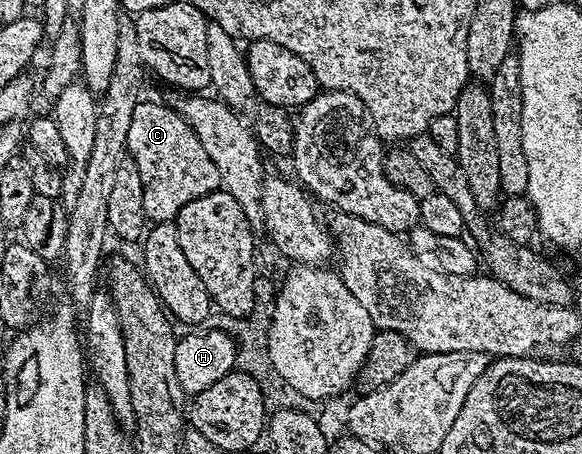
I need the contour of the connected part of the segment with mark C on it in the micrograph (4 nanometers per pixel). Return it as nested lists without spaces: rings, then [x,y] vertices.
[[[141,102],[133,110],[127,139],[129,158],[141,170],[141,186],[145,198],[145,214],[151,222],[171,222],[189,202],[210,192],[220,191],[217,166],[205,154],[197,134],[166,103]]]

